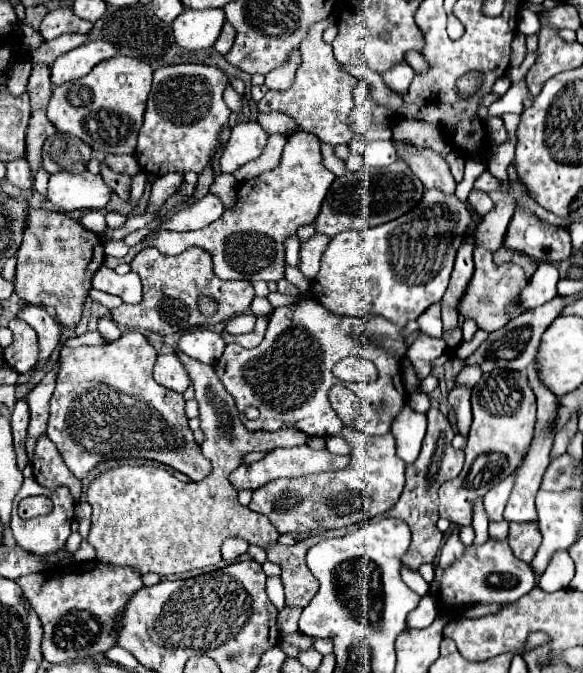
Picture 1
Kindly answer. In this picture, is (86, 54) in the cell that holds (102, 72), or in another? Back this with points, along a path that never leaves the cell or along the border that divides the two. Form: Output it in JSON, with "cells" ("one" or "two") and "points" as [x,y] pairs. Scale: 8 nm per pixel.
{"cells":"two","points":[[52,86],[59,86],[67,81],[84,77],[91,72],[91,69],[97,63],[112,59],[119,54]]}

